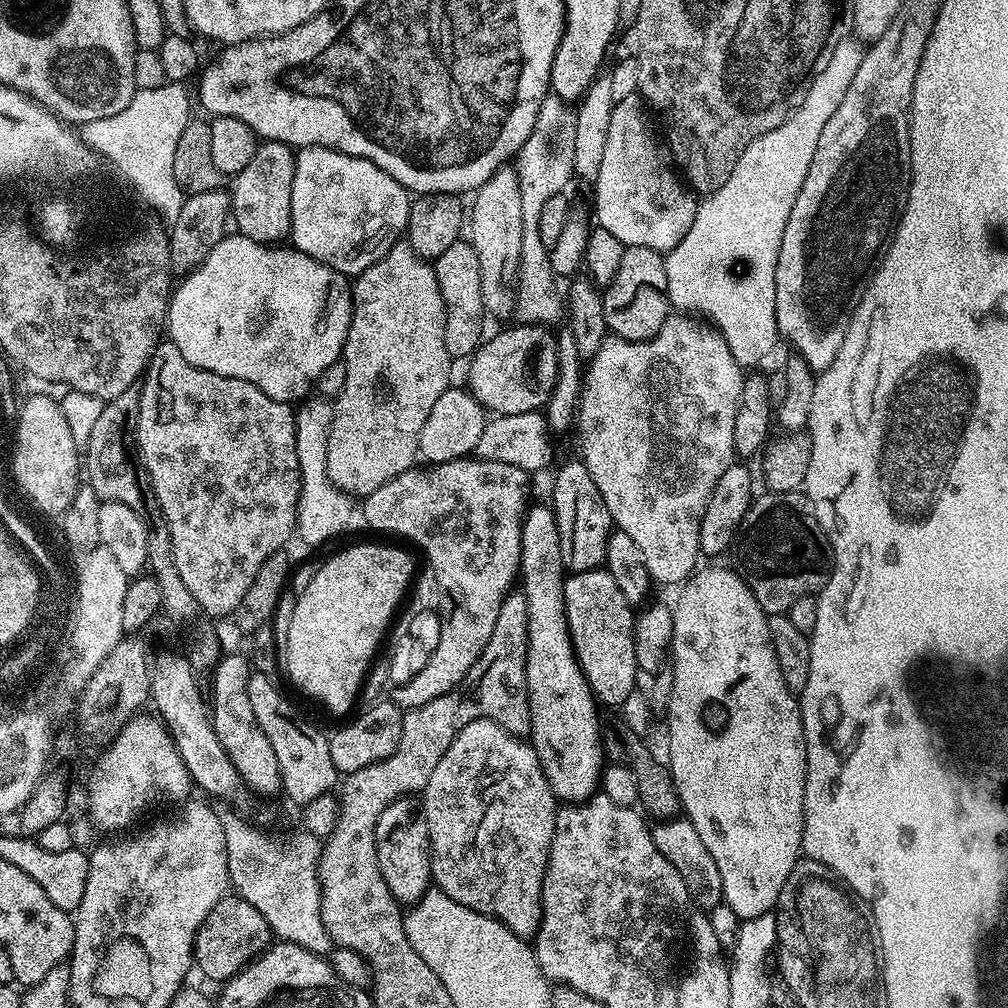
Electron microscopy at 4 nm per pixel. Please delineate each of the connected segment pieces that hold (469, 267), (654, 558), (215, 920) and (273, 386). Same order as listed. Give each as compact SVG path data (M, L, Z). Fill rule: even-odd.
M467 238L456 240L434 261L438 290L444 299L444 333L446 350L454 358L471 357L485 339L484 320L486 313L482 302L482 274L478 271L478 254L472 241Z
M672 314L666 322L662 322L662 330L654 334L654 338L642 342L630 342L621 336L607 335L598 346L594 358L587 361L584 378L580 389L578 405L578 428L580 424L580 452L586 470L598 486L598 494L602 494L602 502L606 502L606 510L610 510L612 523L619 531L630 534L630 539L642 550L642 558L646 561L646 570L657 585L683 585L689 576L697 571L696 559L701 559L700 551L700 519L706 510L706 502L710 502L710 494L717 484L718 478L726 474L726 470L734 463L734 414L738 414L738 402L744 389L745 373L732 354L726 342L715 328L688 314Z
M225 894L217 902L200 929L197 930L193 942L194 964L208 980L223 982L236 976L250 961L255 960L265 948L273 943L272 928L248 901L240 895Z
M228 234L200 267L175 285L168 302L166 332L170 342L182 350L186 362L214 374L242 378L258 386L262 394L291 405L292 400L303 401L313 391L322 370L343 357L351 317L349 277L302 254L297 248L259 244L239 234Z

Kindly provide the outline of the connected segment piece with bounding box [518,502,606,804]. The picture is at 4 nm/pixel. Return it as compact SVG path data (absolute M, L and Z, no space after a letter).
M529 503L524 510L522 522L522 550L520 551L519 591L528 603L528 653L526 654L526 682L532 730L530 743L536 751L538 762L548 779L557 801L578 804L597 791L600 774L606 764L604 749L600 742L601 721L596 720L598 701L580 669L578 658L570 638L564 605L564 578L566 569L562 562L560 531L556 521L556 510L551 503Z

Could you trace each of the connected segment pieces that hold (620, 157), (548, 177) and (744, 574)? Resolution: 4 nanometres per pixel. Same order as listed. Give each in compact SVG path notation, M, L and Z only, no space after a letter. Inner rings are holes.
M639 95L622 98L612 105L610 130L606 130L606 150L602 153L598 178L594 181L595 223L610 230L618 242L629 248L646 246L667 254L682 242L686 230L690 230L698 200L682 183L662 148L660 153L644 112L646 105Z
M555 94L544 97L542 106L536 115L534 130L530 138L520 147L514 157L514 167L518 174L518 186L522 192L522 258L520 259L520 277L516 283L516 310L517 321L525 324L555 325L555 320L562 316L562 296L556 293L557 277L552 274L552 267L548 261L549 248L542 246L542 238L538 235L538 218L542 214L542 205L546 198L564 192L567 189L568 179L573 179L572 170L574 160L574 112L565 101Z
M803 491L769 492L764 496L757 495L753 499L746 518L740 523L741 531L732 542L730 549L731 567L737 576L741 576L744 584L754 594L758 606L766 614L787 613L794 602L803 596L816 596L826 586L832 573L832 545L828 543L828 534L822 530L818 518L812 512L812 503Z

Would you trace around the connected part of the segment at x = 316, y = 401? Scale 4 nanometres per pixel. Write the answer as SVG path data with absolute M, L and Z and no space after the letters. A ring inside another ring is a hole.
M319 394L307 397L295 409L294 440L298 446L300 467L300 501L296 507L297 535L308 544L324 544L332 540L352 520L353 497L330 482L326 470L326 446L330 442L330 426L334 422L334 404Z

